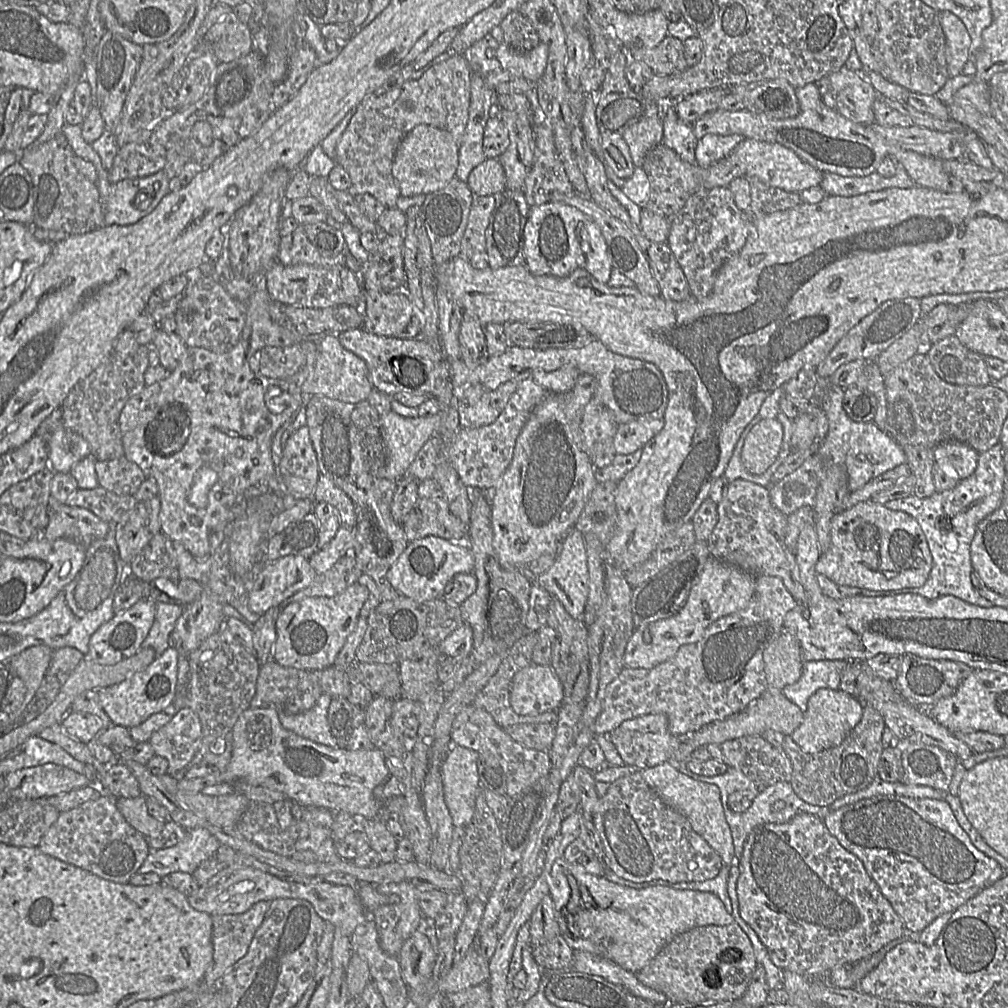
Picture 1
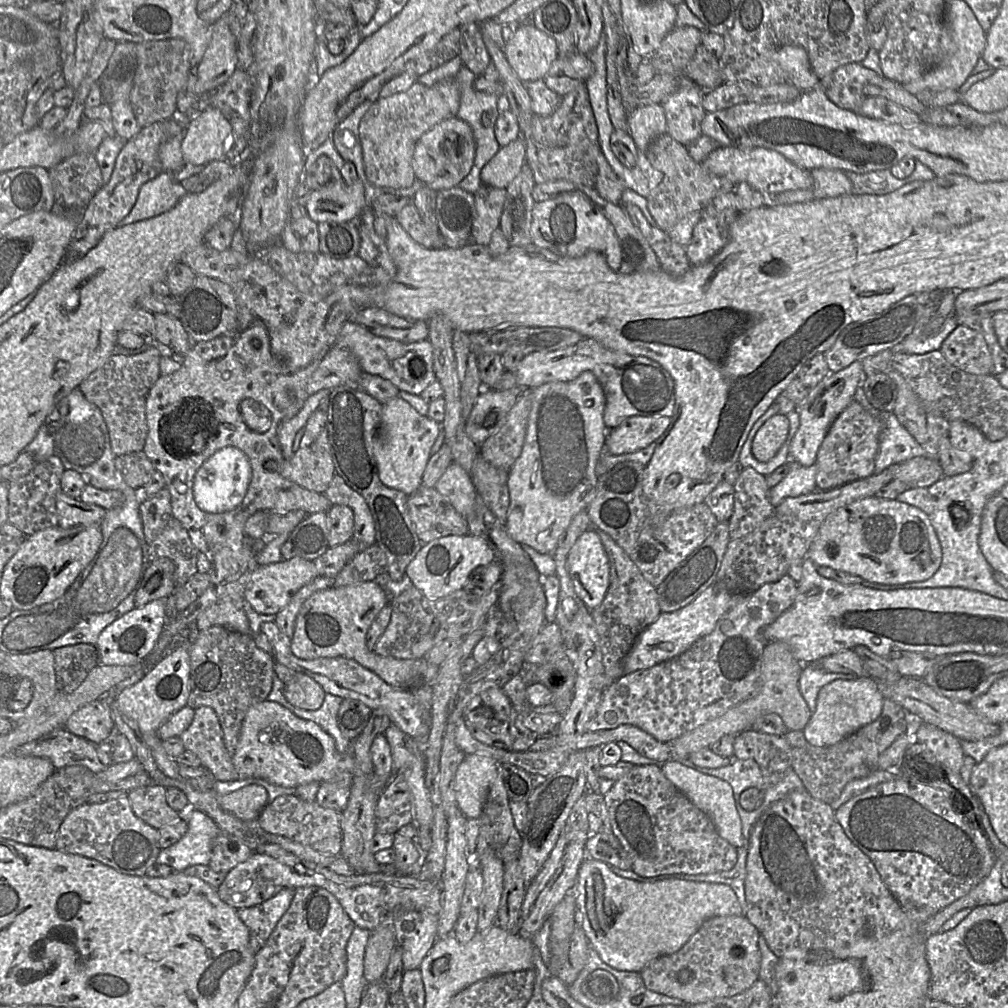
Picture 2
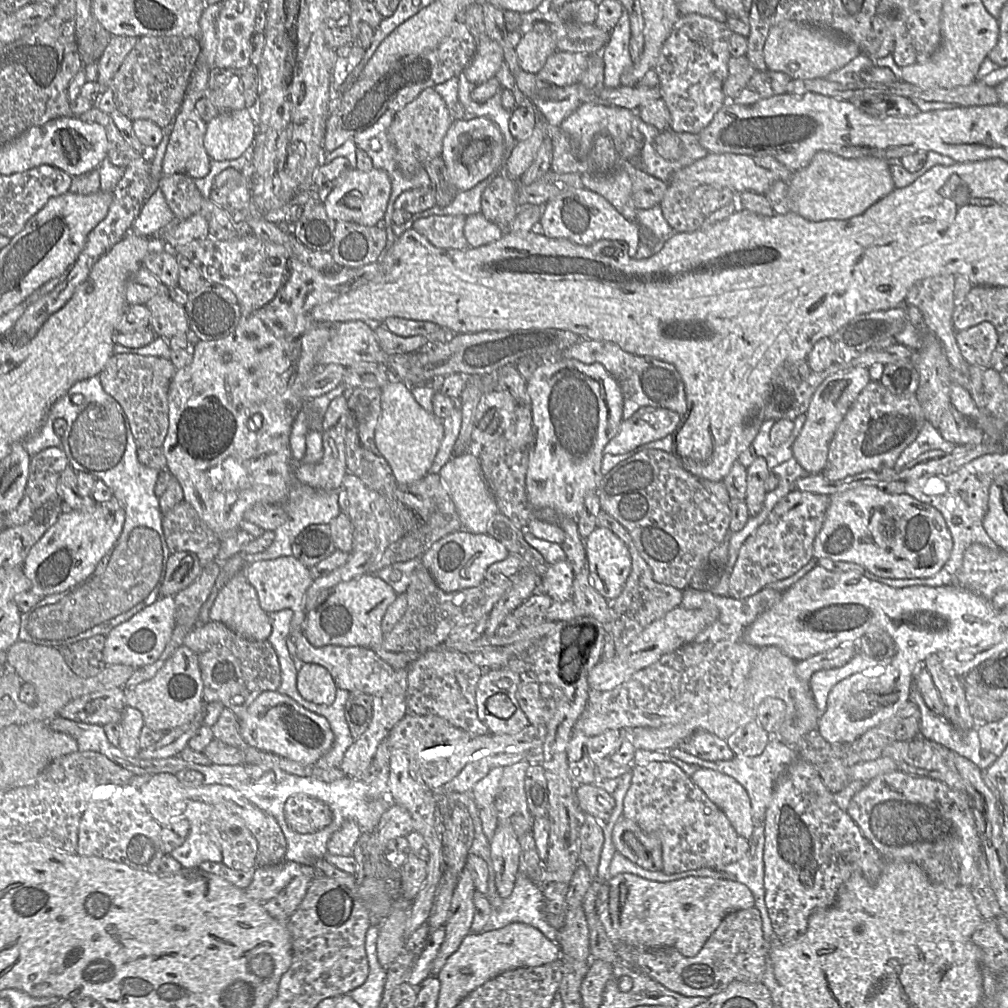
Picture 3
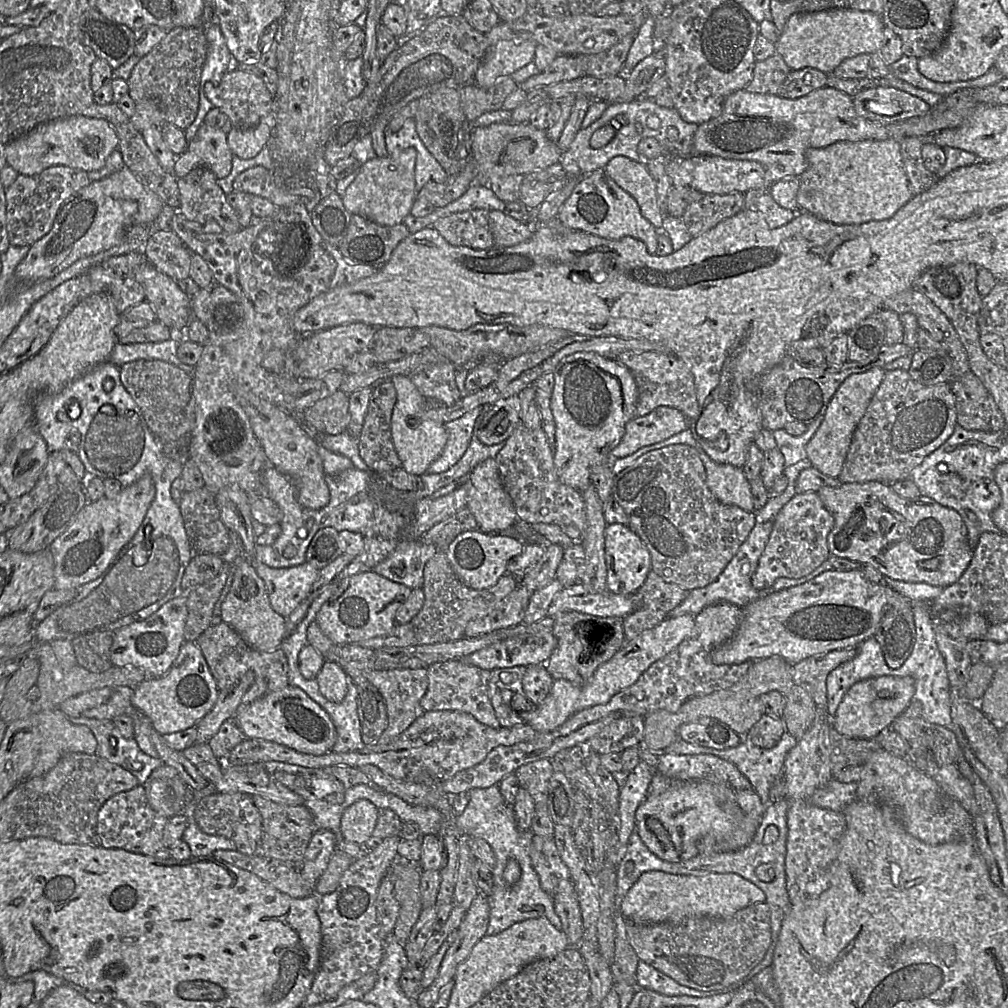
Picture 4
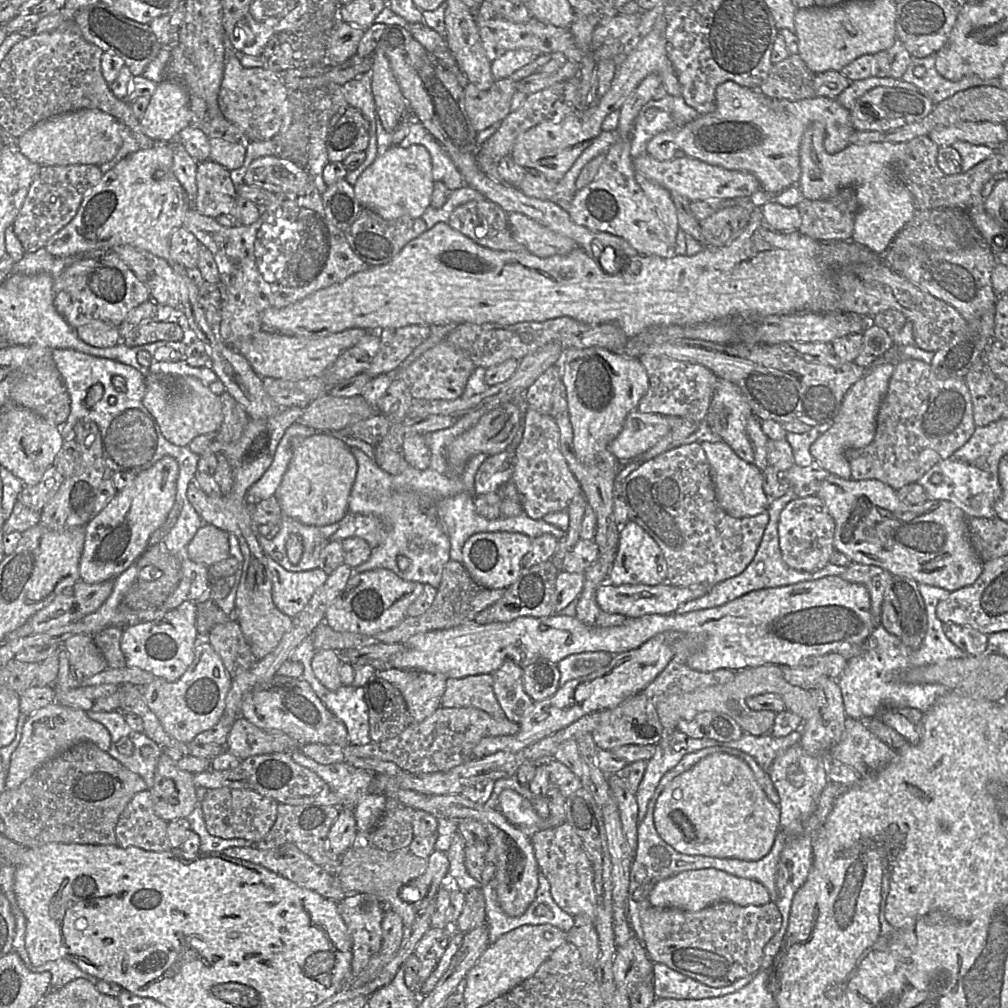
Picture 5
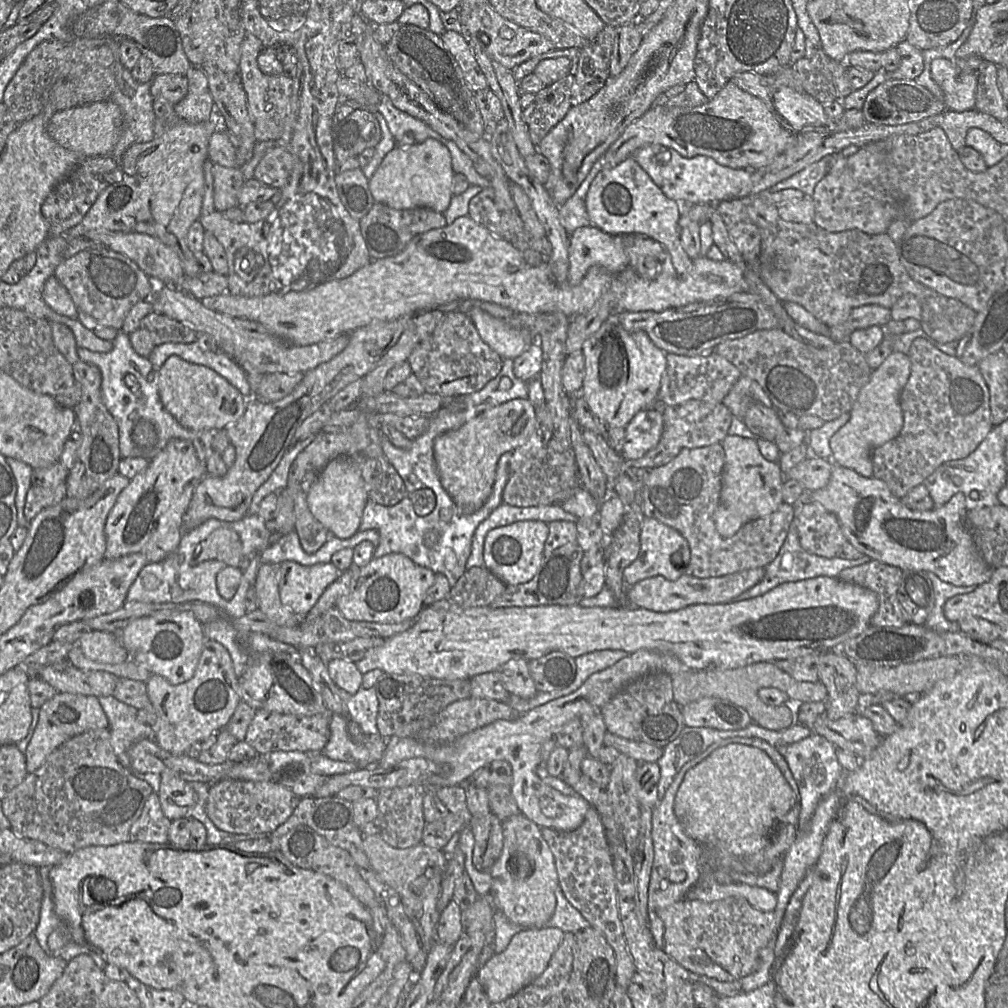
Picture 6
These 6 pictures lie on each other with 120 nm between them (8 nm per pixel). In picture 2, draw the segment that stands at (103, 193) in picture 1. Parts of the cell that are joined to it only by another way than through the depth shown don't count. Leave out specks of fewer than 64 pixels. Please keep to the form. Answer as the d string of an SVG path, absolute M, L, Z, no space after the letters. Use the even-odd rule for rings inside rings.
M163 171L155 179L144 183L130 213L120 222L120 226L147 220L172 209L178 200L189 193L184 187L186 180L174 180Z

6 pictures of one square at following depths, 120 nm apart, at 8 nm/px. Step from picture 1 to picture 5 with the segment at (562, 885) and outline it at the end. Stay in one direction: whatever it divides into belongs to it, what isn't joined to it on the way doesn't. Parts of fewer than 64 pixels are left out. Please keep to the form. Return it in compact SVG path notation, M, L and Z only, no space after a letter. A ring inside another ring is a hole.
M709 868L685 871L660 880L650 891L646 904L654 907L673 907L696 912L718 902L730 902L739 906L762 906L771 902L771 897L767 888L758 881Z

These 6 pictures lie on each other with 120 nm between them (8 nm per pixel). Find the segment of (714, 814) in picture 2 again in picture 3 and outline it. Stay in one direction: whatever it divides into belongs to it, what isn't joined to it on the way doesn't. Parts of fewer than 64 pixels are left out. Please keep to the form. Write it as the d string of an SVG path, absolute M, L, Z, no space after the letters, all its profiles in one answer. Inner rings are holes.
M700 767L690 778L725 813L740 836L746 839L752 837L755 826L751 802L740 783L726 774L705 767Z

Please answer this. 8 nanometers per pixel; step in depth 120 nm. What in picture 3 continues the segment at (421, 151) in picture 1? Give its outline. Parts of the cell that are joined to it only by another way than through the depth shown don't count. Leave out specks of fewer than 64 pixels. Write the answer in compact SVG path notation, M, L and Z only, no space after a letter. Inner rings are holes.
M483 117L454 120L441 150L449 180L459 191L469 190L489 176L500 174L507 156L502 132L493 121Z

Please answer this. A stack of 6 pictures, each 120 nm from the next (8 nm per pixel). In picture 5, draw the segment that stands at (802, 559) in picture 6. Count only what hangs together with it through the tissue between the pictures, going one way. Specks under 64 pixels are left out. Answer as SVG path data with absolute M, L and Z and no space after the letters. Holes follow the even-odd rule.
M790 485L790 489L785 495L770 501L767 509L767 513L769 515L768 525L765 529L755 557L742 573L711 587L711 590L706 595L685 603L679 607L675 613L685 614L692 611L719 607L753 591L783 587L804 581L818 580L826 576L840 576L846 572L849 566L838 566L832 563L828 563L826 567L817 572L803 572L790 568L783 561L778 535L779 516L782 510L784 510L784 508L796 498L797 494L793 491Z

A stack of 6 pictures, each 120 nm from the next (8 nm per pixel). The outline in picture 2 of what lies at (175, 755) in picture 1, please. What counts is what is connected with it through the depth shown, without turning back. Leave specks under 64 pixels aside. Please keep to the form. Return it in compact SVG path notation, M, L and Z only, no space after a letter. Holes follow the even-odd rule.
M198 707L190 725L179 736L186 751L194 753L217 781L238 780L230 754L223 742L223 732L215 711Z

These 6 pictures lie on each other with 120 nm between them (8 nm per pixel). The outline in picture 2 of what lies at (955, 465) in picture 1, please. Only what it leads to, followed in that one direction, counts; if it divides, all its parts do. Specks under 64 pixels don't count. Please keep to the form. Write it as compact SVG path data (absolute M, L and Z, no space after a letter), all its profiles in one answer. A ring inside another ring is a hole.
M960 420L950 423L948 437L954 448L968 452L973 458L980 458L990 441L974 426Z

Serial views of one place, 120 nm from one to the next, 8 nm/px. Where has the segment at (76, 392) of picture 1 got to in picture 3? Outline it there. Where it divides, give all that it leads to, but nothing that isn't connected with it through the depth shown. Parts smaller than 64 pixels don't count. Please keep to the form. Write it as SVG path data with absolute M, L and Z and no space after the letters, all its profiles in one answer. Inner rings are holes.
M114 354L99 374L106 393L122 406L138 448L161 448L169 428L168 391L177 369L166 358Z

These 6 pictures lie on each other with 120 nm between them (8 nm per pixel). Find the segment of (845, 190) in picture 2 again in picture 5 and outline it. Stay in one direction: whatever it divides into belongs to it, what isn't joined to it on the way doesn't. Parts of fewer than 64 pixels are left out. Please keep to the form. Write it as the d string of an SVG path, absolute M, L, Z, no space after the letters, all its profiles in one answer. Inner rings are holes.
M816 121L803 135L800 150L802 174L798 182L802 195L809 200L825 200L843 187L854 186L859 209L852 240L882 255L917 212L912 193L895 174L896 164L905 156L906 143L849 144L843 150L830 154L824 147L825 134L824 123Z

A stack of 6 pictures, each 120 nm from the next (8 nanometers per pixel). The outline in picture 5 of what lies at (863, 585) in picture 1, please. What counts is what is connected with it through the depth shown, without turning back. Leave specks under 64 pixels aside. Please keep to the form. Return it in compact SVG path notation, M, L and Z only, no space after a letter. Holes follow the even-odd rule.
M833 474L823 481L817 496L835 520L835 550L848 556L853 563L878 566L893 576L911 578L918 584L950 592L971 585L982 573L984 561L971 543L968 518L951 501L927 499L923 504L909 505L900 499L895 489L879 480L846 480Z

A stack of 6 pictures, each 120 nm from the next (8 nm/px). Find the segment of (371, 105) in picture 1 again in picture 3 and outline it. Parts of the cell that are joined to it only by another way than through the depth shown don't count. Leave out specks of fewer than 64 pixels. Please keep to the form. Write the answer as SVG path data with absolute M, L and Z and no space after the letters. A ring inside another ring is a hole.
M433 88L422 90L412 102L399 110L388 129L388 138L396 148L397 164L402 175L410 178L424 167L426 160L441 156L443 139L449 127L454 120L463 118L464 109L460 101L449 108Z

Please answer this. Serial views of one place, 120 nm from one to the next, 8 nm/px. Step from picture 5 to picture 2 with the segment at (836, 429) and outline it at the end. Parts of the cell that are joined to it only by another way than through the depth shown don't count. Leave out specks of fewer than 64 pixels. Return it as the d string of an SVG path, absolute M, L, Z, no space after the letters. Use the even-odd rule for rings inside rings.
M854 362L839 372L830 373L810 390L808 397L796 409L800 416L800 425L790 443L790 461L804 467L815 464L819 447L830 426L840 413L854 401L855 392L865 378L862 362Z

